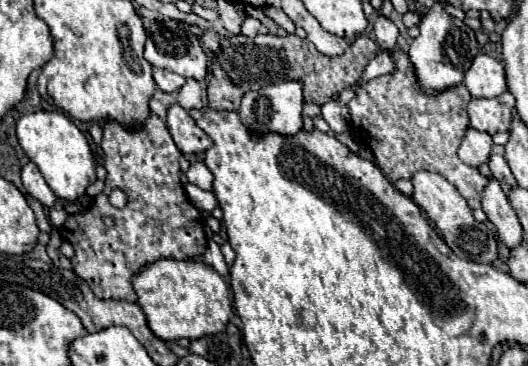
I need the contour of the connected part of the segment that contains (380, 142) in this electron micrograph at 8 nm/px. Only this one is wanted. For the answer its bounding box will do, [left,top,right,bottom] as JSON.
[348,49,488,209]

